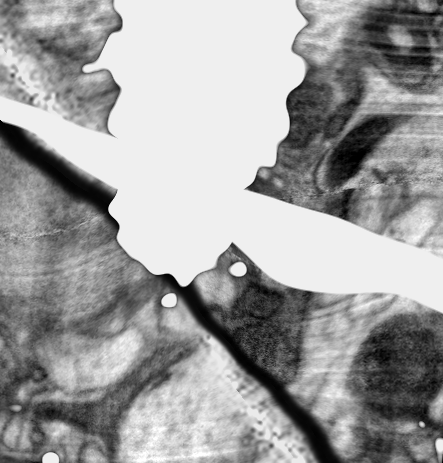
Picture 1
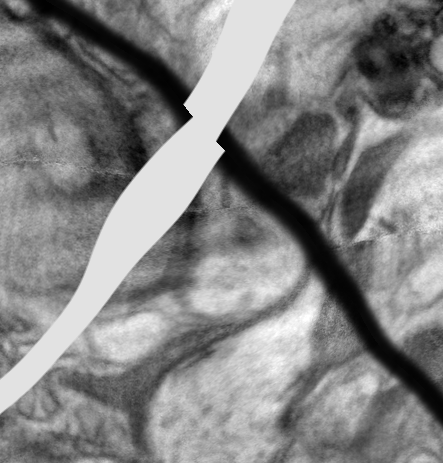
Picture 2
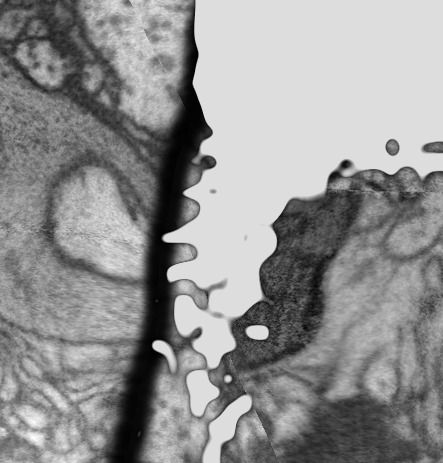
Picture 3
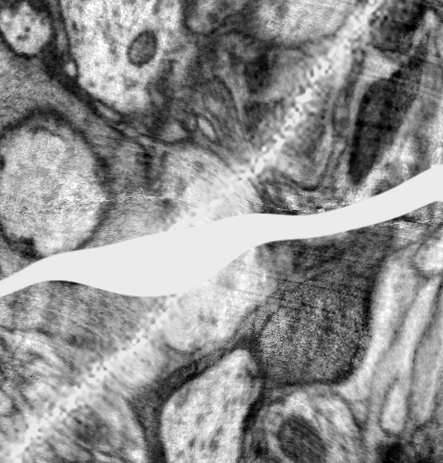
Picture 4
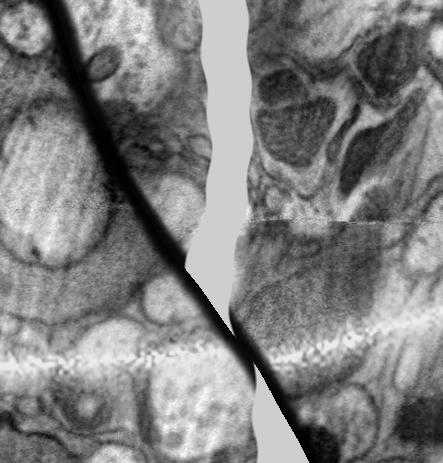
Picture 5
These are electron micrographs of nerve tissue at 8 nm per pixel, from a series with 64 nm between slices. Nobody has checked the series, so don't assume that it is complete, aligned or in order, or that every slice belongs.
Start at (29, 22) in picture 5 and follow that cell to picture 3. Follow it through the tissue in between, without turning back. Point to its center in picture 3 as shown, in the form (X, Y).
(41, 61)

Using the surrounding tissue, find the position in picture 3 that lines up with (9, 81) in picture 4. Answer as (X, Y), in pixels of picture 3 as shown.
(48, 115)

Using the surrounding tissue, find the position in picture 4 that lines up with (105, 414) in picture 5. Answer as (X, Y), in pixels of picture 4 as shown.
(111, 438)

